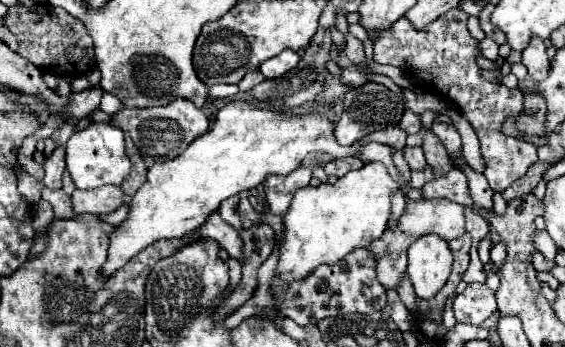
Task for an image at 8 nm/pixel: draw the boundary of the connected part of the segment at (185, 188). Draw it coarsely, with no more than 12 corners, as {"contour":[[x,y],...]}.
{"contour":[[246,100],[154,164],[110,236],[106,276],[310,152],[358,157],[326,114]]}

